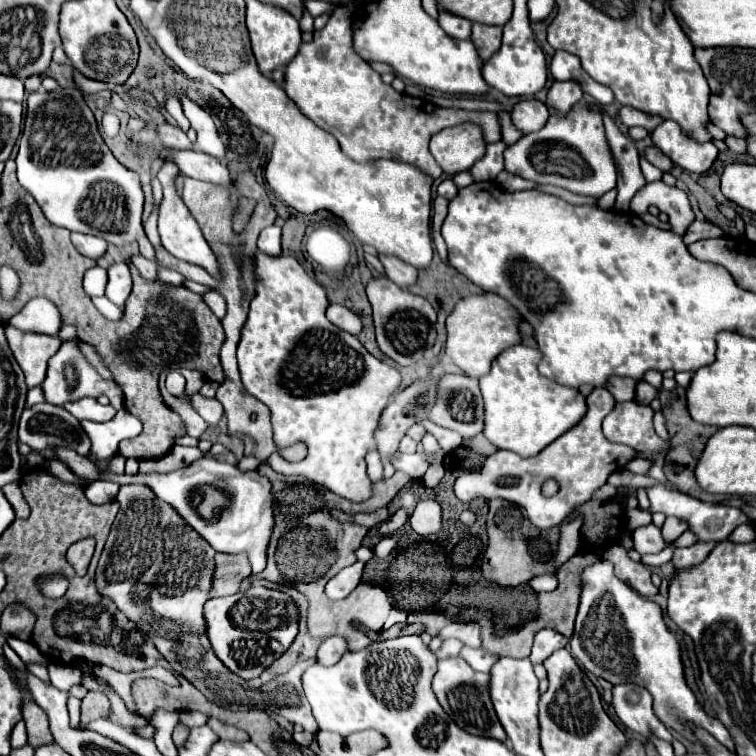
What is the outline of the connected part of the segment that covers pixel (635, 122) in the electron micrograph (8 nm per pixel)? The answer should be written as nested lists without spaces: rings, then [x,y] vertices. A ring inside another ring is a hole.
[[[623,106],[623,108],[619,110],[617,118],[619,118],[619,122],[625,124],[627,128],[631,128],[631,126],[643,126],[643,128],[647,128],[649,132],[663,120],[663,118],[659,118],[659,116],[643,114],[643,112],[639,112],[639,110],[631,108],[631,106]]]

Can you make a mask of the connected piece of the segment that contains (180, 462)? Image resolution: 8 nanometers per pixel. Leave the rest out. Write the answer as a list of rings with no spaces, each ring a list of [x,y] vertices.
[[[173,446],[169,454],[161,460],[141,460],[139,462],[139,472],[141,474],[159,474],[159,472],[171,472],[179,470],[183,466],[189,466],[191,462],[203,458],[203,452],[199,448],[191,446]]]

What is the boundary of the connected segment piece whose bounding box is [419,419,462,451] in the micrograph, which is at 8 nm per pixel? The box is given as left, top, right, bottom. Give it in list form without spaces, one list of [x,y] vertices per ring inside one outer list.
[[[427,419],[419,423],[424,426],[429,433],[436,437],[440,447],[445,451],[454,450],[462,443],[462,438],[460,438],[459,434],[452,430],[437,426]]]

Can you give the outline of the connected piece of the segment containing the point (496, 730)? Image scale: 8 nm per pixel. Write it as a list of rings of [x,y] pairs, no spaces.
[[[445,658],[437,660],[437,672],[433,676],[433,692],[443,706],[443,710],[455,720],[459,728],[463,728],[469,734],[475,736],[487,736],[495,738],[499,742],[505,742],[505,730],[501,722],[495,716],[495,710],[491,706],[489,694],[487,694],[487,674],[475,672],[463,658]]]

